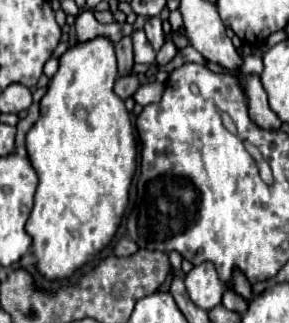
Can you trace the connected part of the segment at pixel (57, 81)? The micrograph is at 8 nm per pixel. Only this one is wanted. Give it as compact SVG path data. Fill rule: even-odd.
M93 39L71 47L61 55L59 71L51 79L47 95L41 99L41 117L27 133L27 155L39 175L39 187L25 231L31 237L33 255L37 257L35 267L49 281L69 279L77 269L93 261L115 237L127 209L127 193L137 169L137 147L125 103L113 91L115 79L117 61L109 39ZM77 107L87 111L85 119L75 115Z

